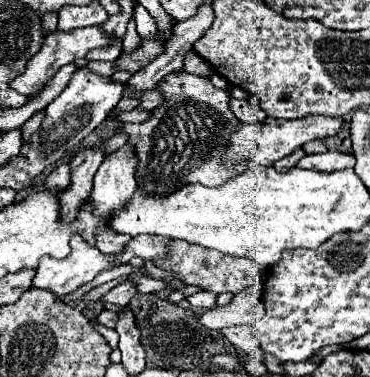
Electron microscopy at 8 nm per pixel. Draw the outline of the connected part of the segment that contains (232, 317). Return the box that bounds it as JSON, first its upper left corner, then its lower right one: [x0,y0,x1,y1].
[199,282,263,330]

